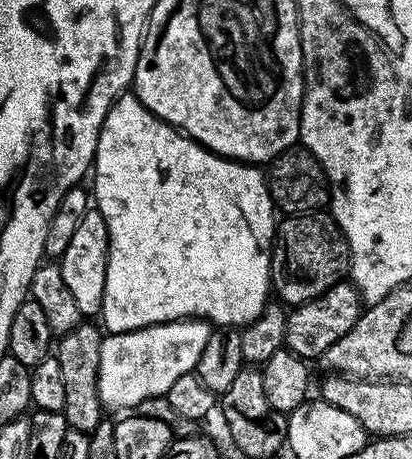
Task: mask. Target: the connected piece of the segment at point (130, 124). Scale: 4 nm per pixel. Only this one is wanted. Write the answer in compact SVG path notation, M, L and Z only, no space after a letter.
M136 94L120 95L109 106L99 133L97 153L91 168L91 195L95 209L107 221L109 234L109 260L107 261L107 281L103 293L103 305L99 316L105 322L106 332L118 335L124 331L138 331L141 327L154 327L160 323L174 323L177 319L200 319L217 329L244 329L263 314L271 299L269 266L273 256L273 236L275 234L275 208L269 195L267 175L260 166L242 163L216 155L206 147L190 139L188 135L164 123L160 117L149 112L137 100Z

